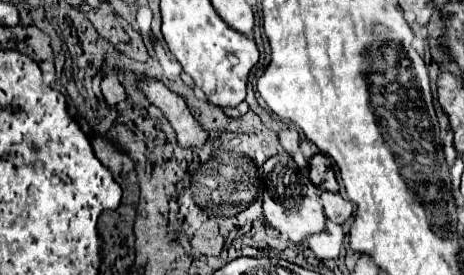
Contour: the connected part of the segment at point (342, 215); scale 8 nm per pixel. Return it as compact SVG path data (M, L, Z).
M323 191L321 201L323 201L323 207L325 207L325 215L333 223L339 223L339 225L345 223L353 213L353 205L347 199L343 199L339 193Z

